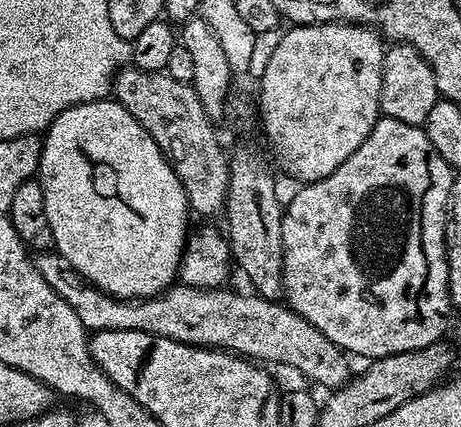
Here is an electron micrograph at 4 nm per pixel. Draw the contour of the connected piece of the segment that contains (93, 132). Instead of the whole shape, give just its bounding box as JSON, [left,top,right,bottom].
[37,97,189,299]

